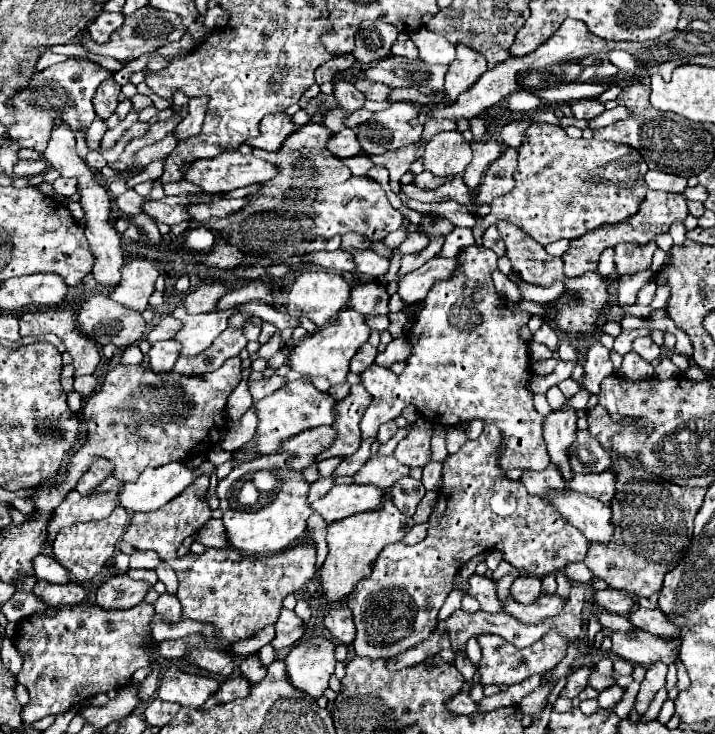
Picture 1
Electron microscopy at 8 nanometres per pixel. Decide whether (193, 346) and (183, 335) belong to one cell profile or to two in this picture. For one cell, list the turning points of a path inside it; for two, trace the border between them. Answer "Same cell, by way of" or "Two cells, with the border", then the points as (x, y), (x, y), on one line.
Same cell, by way of (192, 337)

